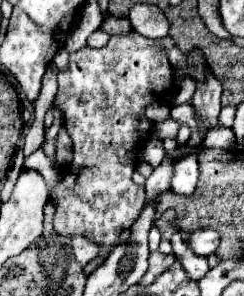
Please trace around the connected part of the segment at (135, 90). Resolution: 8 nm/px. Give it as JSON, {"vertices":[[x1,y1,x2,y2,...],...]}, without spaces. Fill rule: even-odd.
{"vertices":[[136,31,112,35,108,45,100,49,82,47,70,53,68,69,58,73,58,93,54,97,54,105,62,111,64,125,74,141,74,155,52,193,52,203,56,207,52,225,62,237,84,237,94,241,100,257,106,257,114,249,122,231,134,223,138,209,142,209,142,203,146,203,146,191,140,185,134,185,132,173,136,169,140,145,154,131,154,121,144,115,146,107,152,103,162,103,166,95,174,91,174,71,168,61,168,49,172,47,176,49,176,43,170,37,146,39]]}

